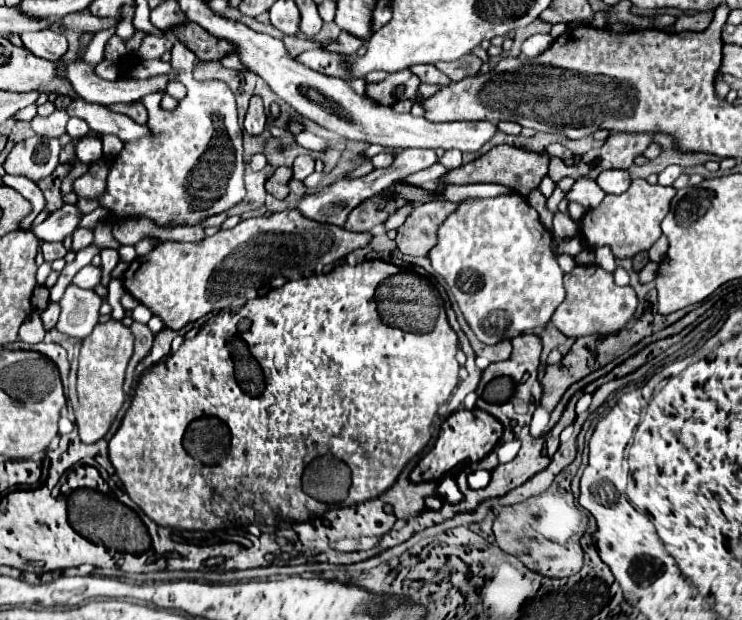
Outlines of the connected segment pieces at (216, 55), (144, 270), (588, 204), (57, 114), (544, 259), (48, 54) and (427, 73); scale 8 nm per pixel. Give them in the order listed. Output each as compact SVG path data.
M190 21L184 25L172 27L172 33L178 37L178 41L182 41L186 47L190 47L190 51L202 61L208 61L208 59L218 61L226 53L234 51L228 41L218 41L216 37L210 37L210 33L206 33L206 29L202 29L200 25L194 25Z
M286 209L268 217L242 219L236 227L196 243L158 243L150 253L130 263L124 287L162 317L166 327L178 331L210 311L228 309L236 299L240 303L246 289L260 291L262 287L280 287L290 279L310 277L370 241L372 233L352 233L338 225L306 219L298 209Z
M580 177L572 185L572 189L566 193L566 199L568 201L576 201L576 203L580 203L586 209L596 209L600 205L600 201L604 199L604 195L606 193L596 185L594 179Z
M58 109L58 111L54 111L48 117L36 115L30 121L30 127L40 137L60 137L60 135L66 133L66 121L68 121L68 113L62 111L62 109Z
M506 195L496 199L466 201L438 227L438 241L428 257L436 273L440 273L452 289L458 307L476 337L486 345L496 345L502 339L512 339L536 327L544 327L550 313L564 301L566 289L562 285L562 269L552 251L552 233L540 223L538 211L530 207L522 195Z
M48 29L36 31L36 33L24 33L20 37L30 53L34 53L42 59L48 59L48 61L58 61L68 49L64 35L48 31Z
M414 65L412 73L416 73L422 83L436 83L436 85L450 85L452 83L452 79L446 73L442 73L440 69L436 69L434 65Z

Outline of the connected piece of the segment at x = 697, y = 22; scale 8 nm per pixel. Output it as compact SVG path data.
M713 11L697 12L694 15L680 15L674 23L674 29L676 33L686 31L704 31L711 23L713 18Z

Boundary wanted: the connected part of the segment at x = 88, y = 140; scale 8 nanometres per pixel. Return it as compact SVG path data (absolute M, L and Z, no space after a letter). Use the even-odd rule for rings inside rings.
M88 135L78 143L78 159L86 165L92 165L102 157L102 139Z

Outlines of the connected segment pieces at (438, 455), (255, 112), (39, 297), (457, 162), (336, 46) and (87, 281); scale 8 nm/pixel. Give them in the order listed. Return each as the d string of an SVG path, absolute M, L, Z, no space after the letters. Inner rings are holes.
M482 409L454 411L442 423L440 435L438 435L438 441L436 441L434 449L430 453L426 453L418 461L418 465L414 467L414 471L410 475L412 481L438 481L458 465L480 461L482 457L486 457L498 445L498 441L502 439L502 433L504 433L502 423L494 415L490 415L488 411L482 411Z
M254 95L250 99L250 107L248 107L248 113L246 113L246 119L244 119L244 129L250 135L260 135L264 131L264 125L266 125L266 117L264 117L262 97Z
M36 287L34 293L32 293L32 307L36 313L42 313L46 307L48 307L48 297L50 297L50 291L48 287Z
M452 149L452 151L446 151L440 159L438 159L446 169L454 169L454 167L460 167L462 165L462 153L458 149Z
M342 31L342 33L338 35L338 41L334 41L334 43L328 47L328 51L336 51L336 53L344 53L344 55L354 55L362 45L364 45L362 39L354 37L354 35L346 33L346 31Z
M86 265L84 269L80 269L74 275L72 283L82 289L94 289L102 283L102 269L94 267L94 265Z

